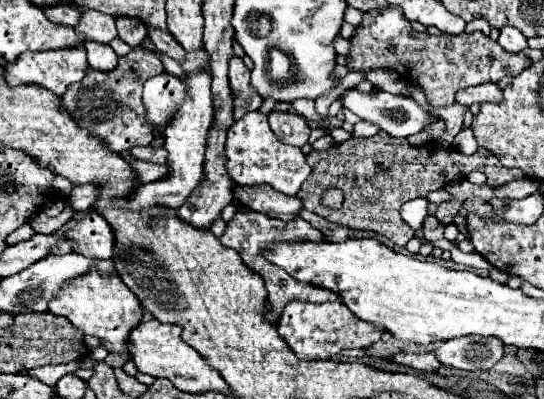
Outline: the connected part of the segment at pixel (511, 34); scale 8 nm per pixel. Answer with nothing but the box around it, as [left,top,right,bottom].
[497,26,527,52]

